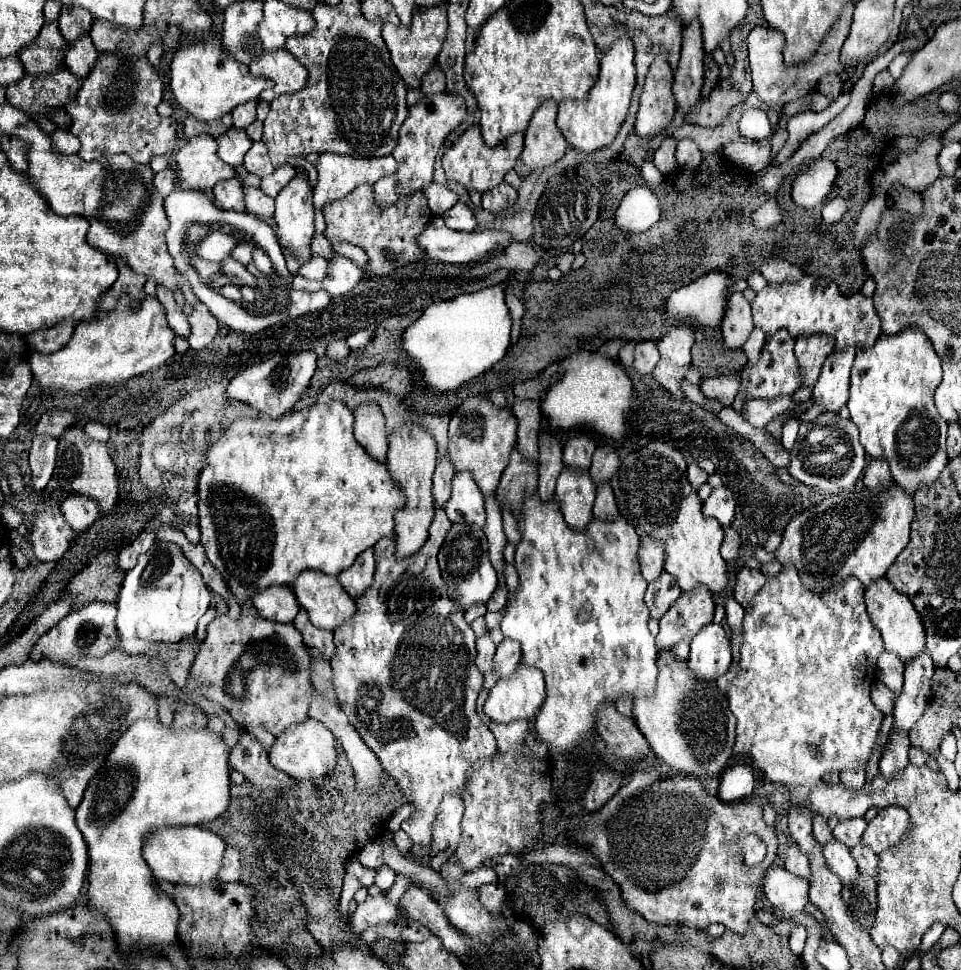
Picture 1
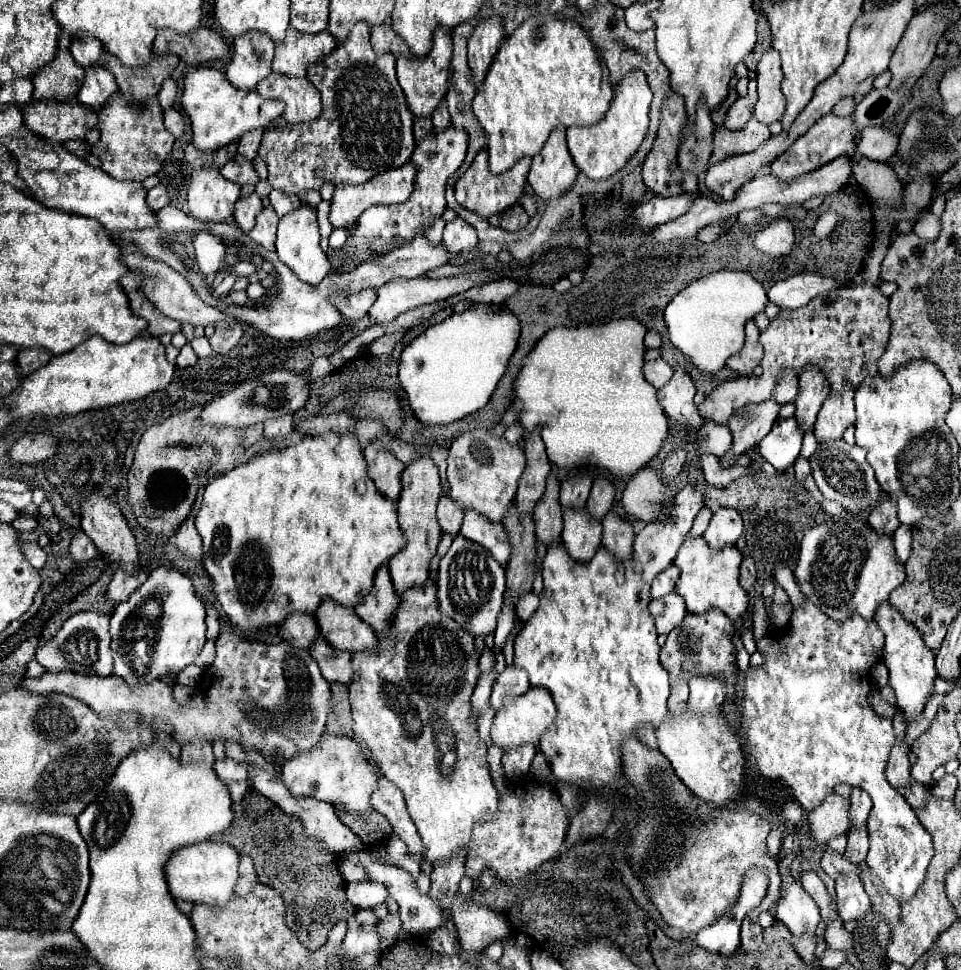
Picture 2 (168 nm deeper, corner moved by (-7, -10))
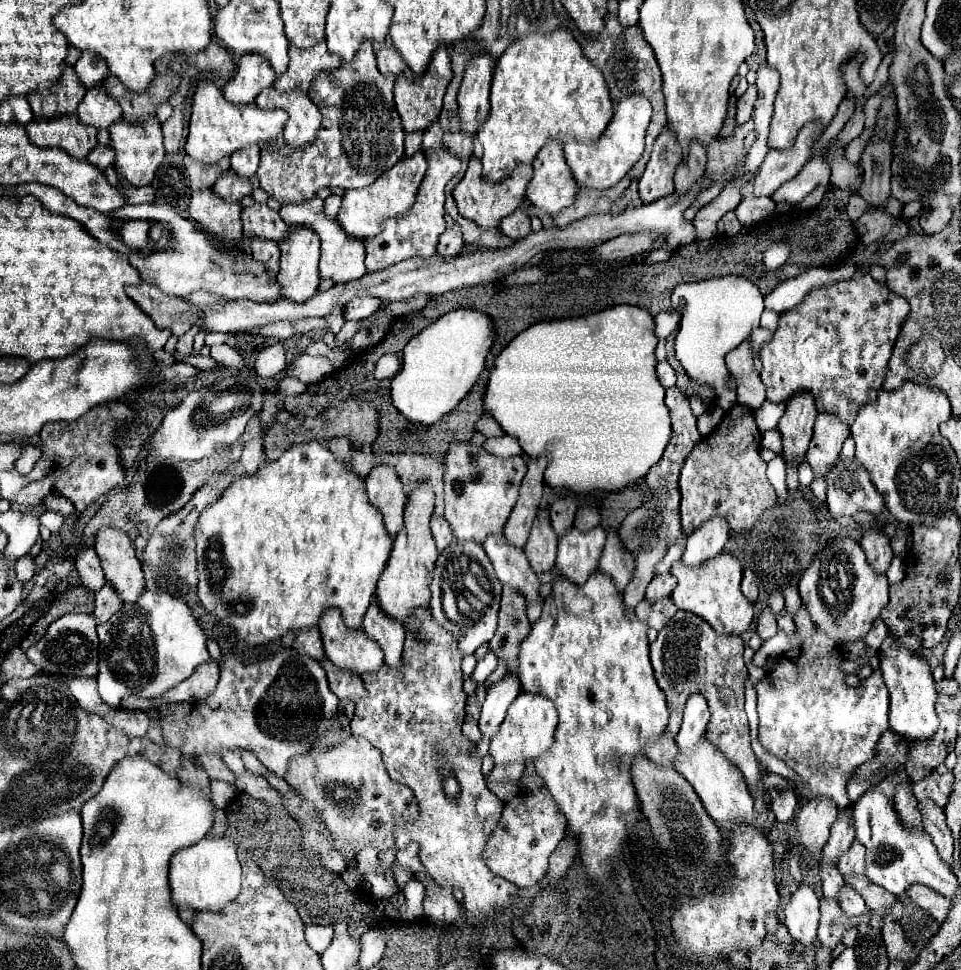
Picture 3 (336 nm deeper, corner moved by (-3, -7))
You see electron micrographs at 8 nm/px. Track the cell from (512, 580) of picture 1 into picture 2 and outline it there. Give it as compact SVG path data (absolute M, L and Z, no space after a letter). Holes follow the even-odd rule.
M533 591L523 593L519 597L519 601L517 601L517 609L515 609L517 611L517 617L521 617L521 621L529 619L533 615L533 611L537 609L537 605L539 605L539 597Z

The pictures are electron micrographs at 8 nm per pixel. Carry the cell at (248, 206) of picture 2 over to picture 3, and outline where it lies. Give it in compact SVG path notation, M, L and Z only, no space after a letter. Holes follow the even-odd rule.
M253 204L251 208L245 208L241 218L243 218L243 232L247 238L273 240L277 244L287 238L289 226L267 204Z

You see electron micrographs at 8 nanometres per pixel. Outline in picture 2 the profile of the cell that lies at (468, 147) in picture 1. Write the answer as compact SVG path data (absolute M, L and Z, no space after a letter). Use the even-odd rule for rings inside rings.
M481 149L477 153L477 157L473 159L471 167L463 173L463 177L457 179L457 183L455 183L455 199L457 199L459 205L471 209L473 213L481 215L483 219L487 219L487 217L491 217L495 213L501 213L501 211L505 211L507 207L511 207L511 205L515 205L519 201L519 197L523 193L523 187L525 187L529 167L531 167L531 157L521 157L505 173L493 175L489 171L489 163L487 163L487 149Z

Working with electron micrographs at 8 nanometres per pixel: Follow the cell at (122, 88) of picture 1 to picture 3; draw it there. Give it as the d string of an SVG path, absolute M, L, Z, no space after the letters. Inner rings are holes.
M151 116L149 120L141 122L141 124L129 124L125 120L115 122L111 128L111 146L117 154L115 158L115 166L119 168L119 172L123 174L123 178L131 184L131 186L147 186L151 184L159 164L165 158L165 148L163 148L163 134L161 134L161 124L155 116Z

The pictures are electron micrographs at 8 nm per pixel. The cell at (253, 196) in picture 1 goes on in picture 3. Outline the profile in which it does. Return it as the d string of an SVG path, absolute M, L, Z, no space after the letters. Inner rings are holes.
M251 240L251 254L255 260L263 262L271 280L279 268L279 246L269 244L269 240Z

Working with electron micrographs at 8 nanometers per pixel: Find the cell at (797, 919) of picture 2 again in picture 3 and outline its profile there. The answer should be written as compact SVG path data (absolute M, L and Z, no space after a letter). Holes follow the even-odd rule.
M799 886L795 894L783 904L785 926L793 940L811 946L817 940L819 926L819 896L811 886Z

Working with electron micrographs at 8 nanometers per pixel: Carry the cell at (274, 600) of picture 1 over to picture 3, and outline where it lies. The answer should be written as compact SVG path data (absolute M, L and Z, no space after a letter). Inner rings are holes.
M309 628L305 632L299 632L295 638L293 648L307 658L313 658L317 662L321 662L325 658L325 650L323 650L323 642L321 642L321 634L317 628Z

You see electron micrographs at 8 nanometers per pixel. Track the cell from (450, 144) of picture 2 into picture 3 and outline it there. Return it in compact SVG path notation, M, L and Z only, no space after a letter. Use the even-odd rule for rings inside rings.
M439 148L437 152L427 154L427 162L429 162L429 170L425 174L425 180L421 182L417 202L413 204L409 216L405 216L401 220L385 220L385 228L383 228L381 236L365 240L367 272L383 270L383 268L387 268L391 264L397 264L401 260L407 260L411 256L431 258L433 254L437 254L439 236L445 232L445 220L443 220L443 214L445 214L445 208L443 208L443 204L445 204L445 184L459 172L461 162L447 148Z

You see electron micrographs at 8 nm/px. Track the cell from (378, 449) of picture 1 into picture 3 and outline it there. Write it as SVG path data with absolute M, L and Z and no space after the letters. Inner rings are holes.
M379 464L367 476L365 486L369 502L383 514L385 528L389 536L395 538L403 530L403 508L407 502L401 480L391 466Z

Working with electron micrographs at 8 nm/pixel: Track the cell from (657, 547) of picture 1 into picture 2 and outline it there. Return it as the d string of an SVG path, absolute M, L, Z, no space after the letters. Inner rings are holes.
M669 565L665 571L661 571L661 575L657 575L651 583L651 597L659 599L667 593L671 593L675 589L675 583L679 579L679 569L675 565Z

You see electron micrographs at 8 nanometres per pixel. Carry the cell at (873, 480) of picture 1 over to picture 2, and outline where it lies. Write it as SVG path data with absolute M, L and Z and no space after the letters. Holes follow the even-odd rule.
M883 495L881 503L877 503L873 507L873 511L869 515L869 523L879 533L885 533L885 535L895 533L897 527L899 527L899 519L897 519L897 499L893 499L891 495Z

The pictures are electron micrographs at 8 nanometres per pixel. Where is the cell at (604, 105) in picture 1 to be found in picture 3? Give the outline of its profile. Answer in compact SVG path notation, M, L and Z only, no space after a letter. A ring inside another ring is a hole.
M629 96L615 106L615 114L605 134L595 142L565 142L565 160L579 186L607 190L615 186L643 156L645 130L651 120L651 104L645 96Z

